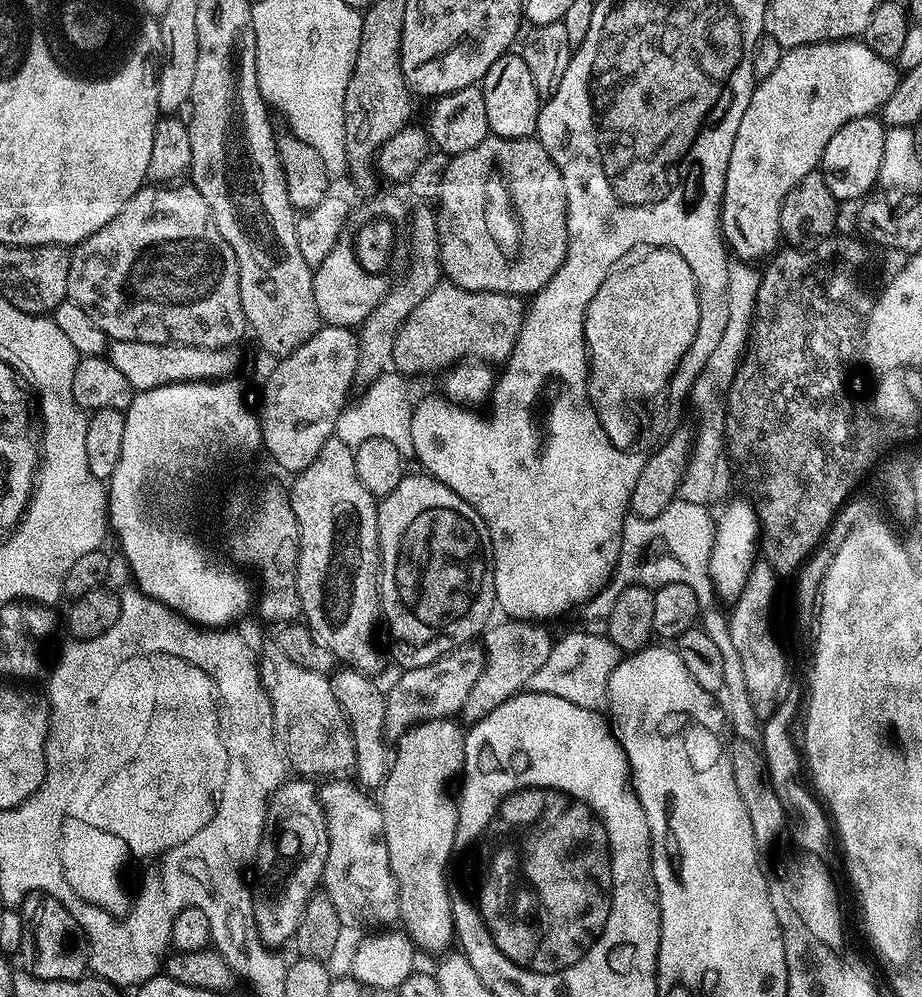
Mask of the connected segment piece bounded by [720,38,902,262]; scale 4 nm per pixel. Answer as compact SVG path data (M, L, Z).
M860 38L827 40L787 49L770 78L757 83L750 106L746 106L746 114L742 114L738 134L734 134L734 150L730 150L724 197L720 203L720 230L725 245L750 262L771 257L782 240L780 215L786 194L790 194L806 174L819 169L826 142L830 142L832 135L854 118L879 113L901 79L897 65L874 54Z

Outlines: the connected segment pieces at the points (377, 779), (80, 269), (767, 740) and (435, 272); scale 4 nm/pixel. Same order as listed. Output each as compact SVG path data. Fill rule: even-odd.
M340 666L331 673L332 689L334 698L338 698L338 706L342 706L344 717L348 720L348 729L354 742L354 775L355 783L365 790L378 790L384 785L384 779L388 776L388 771L392 768L393 753L390 751L390 744L384 741L386 737L386 692L382 687L375 684L373 677L366 672L359 672L357 668Z
M191 182L139 188L102 230L75 245L70 252L68 299L90 314L90 322L106 333L109 341L232 348L248 328L246 314L242 314L236 255L218 234L206 198Z
M796 686L787 687L785 692L777 701L776 708L772 712L770 718L763 723L760 735L760 749L764 755L765 771L769 784L778 795L779 801L787 807L792 813L796 814L796 828L794 830L794 838L801 847L800 850L805 853L819 856L827 852L830 846L830 834L832 828L826 823L826 814L817 800L817 797L809 790L809 792L796 780L796 774L802 768L802 758L799 749L792 742L791 736L787 733L794 716L799 713L802 699L804 696L803 689Z
M420 202L410 212L408 226L408 243L410 255L408 257L408 270L396 281L396 285L370 310L370 314L359 325L358 339L358 370L356 371L356 384L367 386L373 384L378 377L393 367L392 355L394 354L394 342L402 322L410 318L410 310L419 306L434 290L434 286L442 283L442 269L440 266L440 239L438 238L438 218L435 207L428 202Z

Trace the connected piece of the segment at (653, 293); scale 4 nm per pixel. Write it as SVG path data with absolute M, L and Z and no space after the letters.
M636 240L636 244L628 244L612 264L608 264L608 272L604 272L604 280L596 284L596 292L588 296L588 304L584 304L584 316L580 316L580 344L584 344L584 400L588 400L588 412L596 416L596 428L604 432L604 440L608 440L608 448L612 452L620 452L620 456L640 456L640 465L656 453L657 448L677 431L676 424L682 419L682 413L677 408L672 408L672 386L674 377L681 371L682 358L688 356L690 349L697 347L700 339L700 328L704 324L702 318L703 302L696 286L696 276L692 270L680 260L676 244L674 246L660 246L650 244L648 240Z

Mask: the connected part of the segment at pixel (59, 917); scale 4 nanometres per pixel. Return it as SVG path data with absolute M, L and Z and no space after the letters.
M25 896L22 905L25 933L36 943L36 961L30 965L33 976L40 980L79 980L89 971L88 939L78 926L74 914L49 896Z

